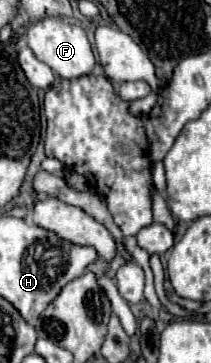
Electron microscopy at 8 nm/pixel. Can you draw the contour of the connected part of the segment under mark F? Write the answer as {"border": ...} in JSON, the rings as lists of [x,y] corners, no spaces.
{"border":[[[42,18],[36,24],[32,24],[26,30],[26,40],[34,56],[52,68],[52,72],[60,78],[78,78],[84,74],[90,74],[94,68],[94,54],[90,48],[90,42],[86,38],[86,32],[80,26],[68,24],[62,18]]]}

